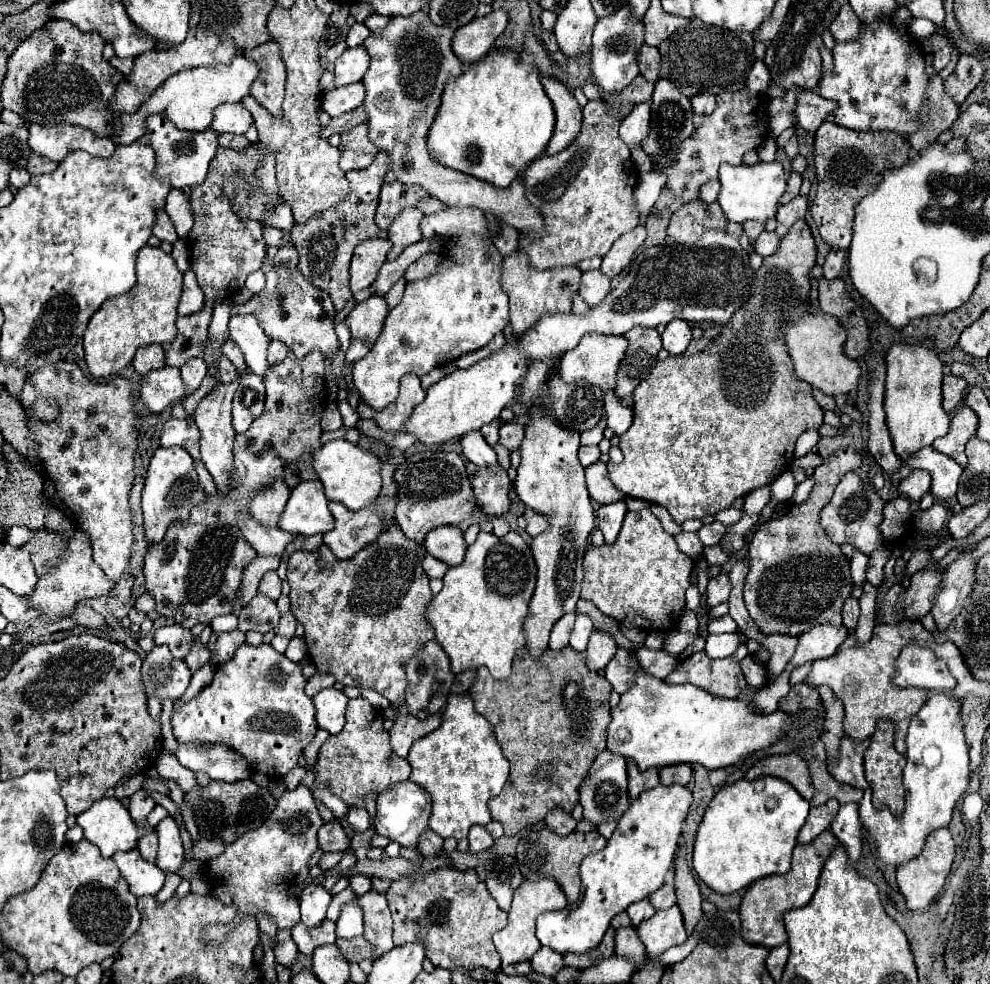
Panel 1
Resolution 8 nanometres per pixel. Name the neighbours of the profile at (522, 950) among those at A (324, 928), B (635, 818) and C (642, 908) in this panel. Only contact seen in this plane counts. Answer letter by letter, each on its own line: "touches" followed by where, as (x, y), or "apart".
A: apart
B: touches (537, 917)
C: apart

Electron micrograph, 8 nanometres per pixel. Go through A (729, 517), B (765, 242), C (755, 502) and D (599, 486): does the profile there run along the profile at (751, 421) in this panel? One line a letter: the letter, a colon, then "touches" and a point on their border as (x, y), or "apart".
A: touches (722, 508)
B: touches (775, 249)
C: touches (757, 488)
D: touches (613, 482)

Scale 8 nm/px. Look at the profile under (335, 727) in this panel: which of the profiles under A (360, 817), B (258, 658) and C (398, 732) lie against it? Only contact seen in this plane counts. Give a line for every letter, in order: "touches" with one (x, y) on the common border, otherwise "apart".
A: apart
B: touches (314, 713)
C: apart

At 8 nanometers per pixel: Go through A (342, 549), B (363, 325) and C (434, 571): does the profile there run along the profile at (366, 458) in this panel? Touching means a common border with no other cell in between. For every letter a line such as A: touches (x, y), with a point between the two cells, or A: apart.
A: touches (373, 501)
B: apart
C: apart

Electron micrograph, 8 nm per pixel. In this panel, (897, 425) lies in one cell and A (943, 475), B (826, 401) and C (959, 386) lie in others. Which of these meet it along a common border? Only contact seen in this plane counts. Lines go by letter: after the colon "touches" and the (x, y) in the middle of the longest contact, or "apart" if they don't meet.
A: touches (915, 451)
B: apart
C: touches (942, 399)

